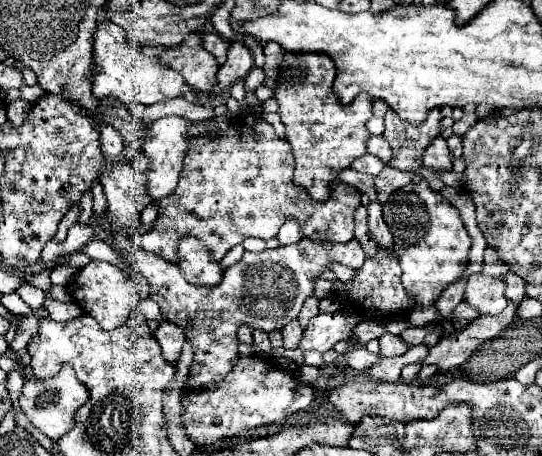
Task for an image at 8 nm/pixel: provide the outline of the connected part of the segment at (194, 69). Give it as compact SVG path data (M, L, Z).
M190 33L180 45L166 49L160 55L160 61L170 69L180 71L186 83L202 93L208 93L216 81L218 65L214 57L202 47L198 33Z

